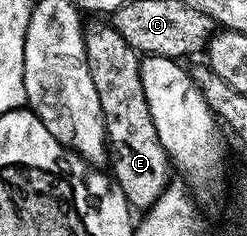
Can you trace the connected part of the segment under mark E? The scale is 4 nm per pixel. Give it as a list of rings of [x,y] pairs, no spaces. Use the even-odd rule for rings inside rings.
[[[101,18],[84,25],[87,66],[91,70],[91,82],[99,93],[99,106],[105,119],[107,148],[111,153],[111,175],[123,190],[130,209],[148,210],[171,183],[171,161],[163,142],[159,142],[159,130],[151,122],[151,110],[147,110],[147,94],[143,94],[143,78],[139,78],[141,56],[119,34],[112,23]]]

